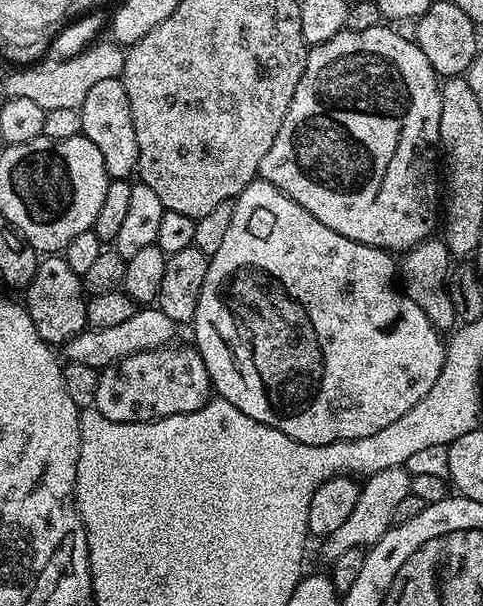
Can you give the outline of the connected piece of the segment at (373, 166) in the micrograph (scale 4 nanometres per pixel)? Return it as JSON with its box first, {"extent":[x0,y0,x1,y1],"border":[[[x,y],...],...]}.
{"extent":[259,25,440,253],"border":[[[379,25],[372,29],[360,29],[359,31],[341,31],[336,37],[332,37],[328,41],[324,41],[320,45],[310,47],[306,64],[304,65],[304,73],[300,77],[300,85],[296,85],[296,93],[292,93],[292,105],[288,105],[288,113],[284,117],[284,121],[280,125],[280,133],[276,133],[276,141],[272,141],[272,149],[268,149],[268,153],[264,153],[264,161],[260,161],[259,176],[268,181],[272,185],[276,185],[276,189],[280,189],[288,197],[292,197],[292,201],[296,201],[296,205],[300,205],[304,209],[308,209],[308,213],[312,213],[312,217],[316,217],[316,221],[320,221],[324,225],[328,225],[328,229],[334,229],[336,233],[340,233],[340,237],[348,237],[357,243],[364,245],[372,245],[379,247],[381,251],[389,251],[391,253],[405,253],[420,245],[422,242],[429,240],[434,231],[437,232],[440,227],[440,77],[432,69],[432,65],[428,65],[428,57],[424,57],[424,53],[417,45],[413,38],[405,39],[398,31],[393,31],[393,26]]]}

